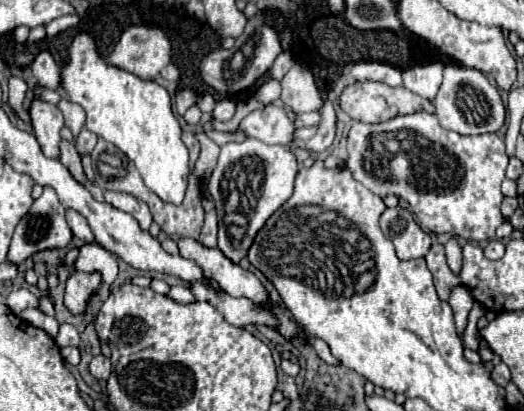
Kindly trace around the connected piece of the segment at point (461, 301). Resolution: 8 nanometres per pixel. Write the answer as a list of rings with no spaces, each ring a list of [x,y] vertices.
[[[455,286],[455,290],[451,290],[451,298],[449,298],[449,304],[453,308],[453,316],[455,316],[455,326],[457,330],[463,334],[465,330],[465,324],[467,324],[467,314],[473,306],[473,298],[471,298],[471,292],[465,288],[465,286]]]

